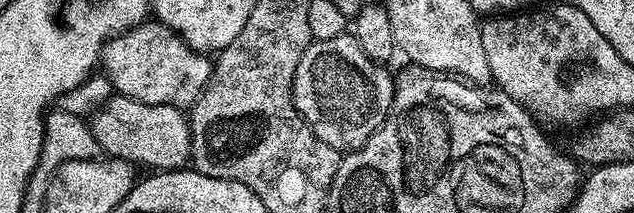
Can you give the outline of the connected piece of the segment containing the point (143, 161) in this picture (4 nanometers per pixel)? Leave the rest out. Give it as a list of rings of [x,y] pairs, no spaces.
[[[113,95],[113,98],[94,115],[93,121],[88,122],[90,131],[95,135],[97,148],[102,154],[118,161],[127,161],[134,167],[146,165],[149,171],[168,171],[170,169],[183,169],[190,164],[191,135],[186,114],[180,109],[170,105],[152,105],[139,103],[130,97]]]

